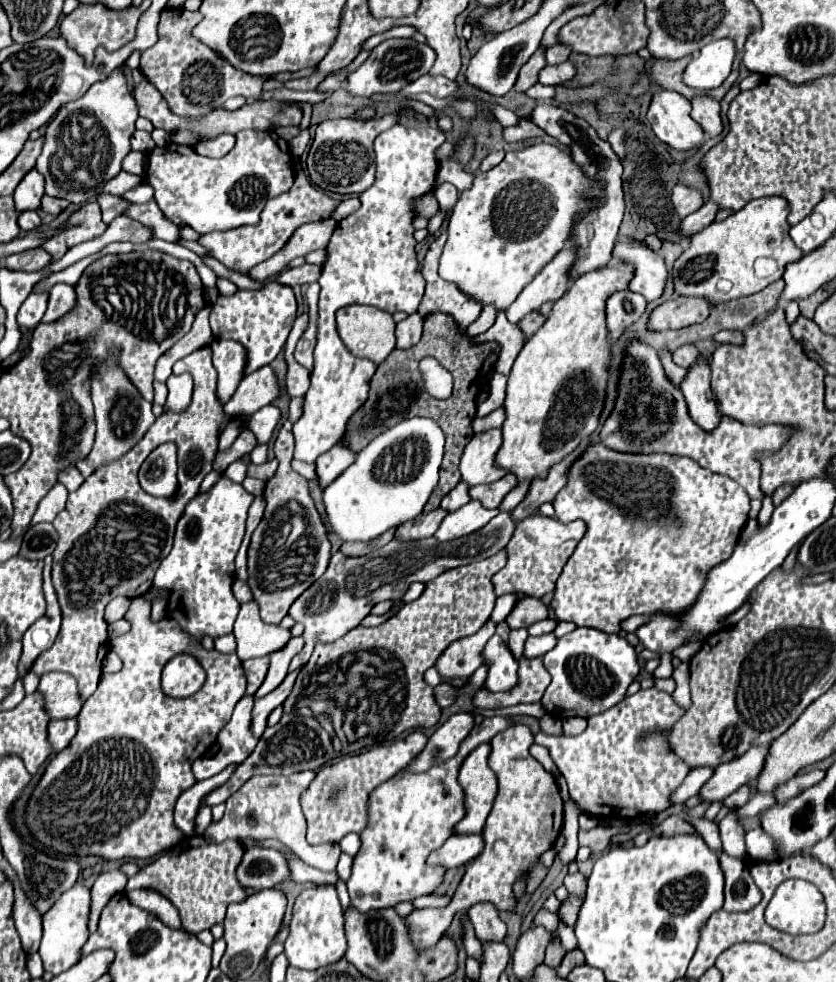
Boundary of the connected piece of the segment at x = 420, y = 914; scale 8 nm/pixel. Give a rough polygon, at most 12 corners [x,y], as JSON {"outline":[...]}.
{"outline":[[511,726],[491,742],[499,790],[483,852],[445,908],[405,916],[417,950],[475,902],[511,910],[513,882],[563,826],[557,782]]}

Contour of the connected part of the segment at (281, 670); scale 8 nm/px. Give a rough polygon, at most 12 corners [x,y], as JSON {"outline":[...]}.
{"outline":[[291,638],[283,650],[269,654],[269,672],[255,698],[275,690],[287,676],[289,662],[304,646]]}

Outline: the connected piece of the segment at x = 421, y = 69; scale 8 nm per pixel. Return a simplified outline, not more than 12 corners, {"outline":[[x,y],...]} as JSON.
{"outline":[[389,38],[349,74],[347,92],[399,92],[427,74],[435,52]]}

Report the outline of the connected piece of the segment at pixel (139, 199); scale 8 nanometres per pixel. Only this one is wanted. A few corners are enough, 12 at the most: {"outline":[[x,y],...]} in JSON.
{"outline":[[141,182],[123,194],[133,204],[151,202],[151,186]]}

